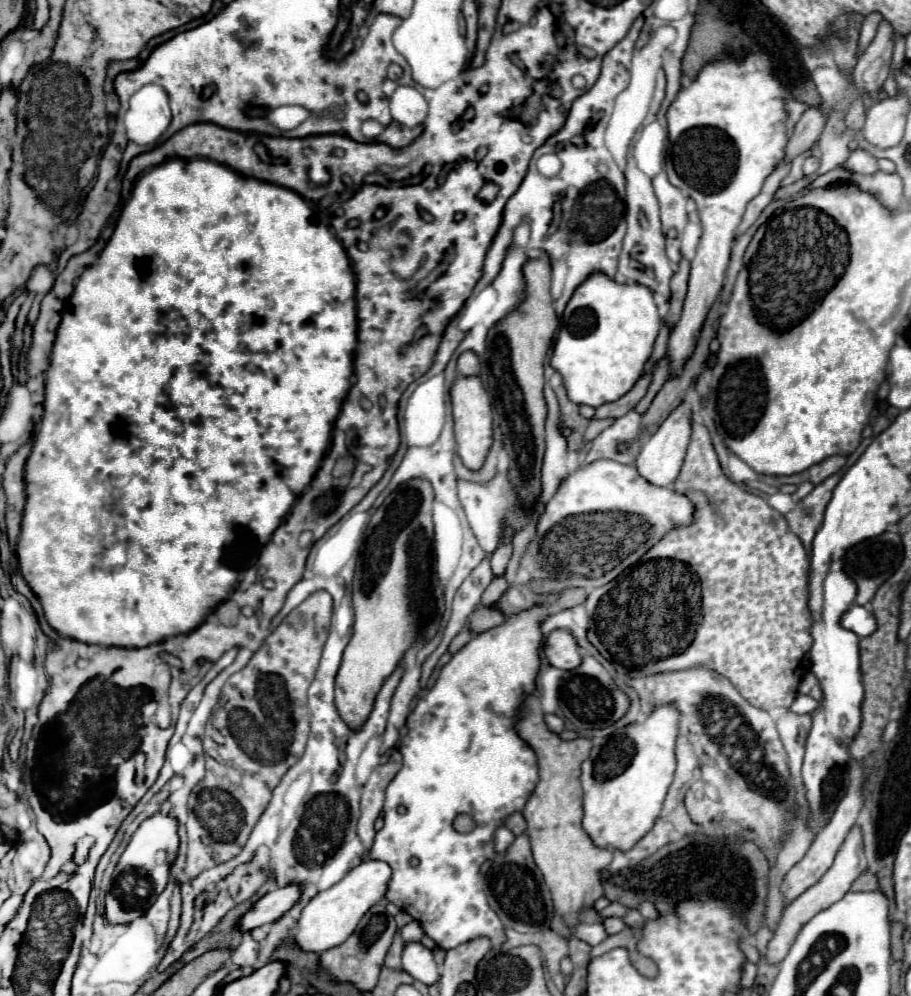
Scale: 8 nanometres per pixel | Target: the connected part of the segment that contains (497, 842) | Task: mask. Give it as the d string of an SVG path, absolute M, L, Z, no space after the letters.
M498 827L498 829L496 829L496 833L494 833L494 847L496 847L498 853L506 851L506 847L508 847L512 841L514 841L514 835L512 835L506 827Z

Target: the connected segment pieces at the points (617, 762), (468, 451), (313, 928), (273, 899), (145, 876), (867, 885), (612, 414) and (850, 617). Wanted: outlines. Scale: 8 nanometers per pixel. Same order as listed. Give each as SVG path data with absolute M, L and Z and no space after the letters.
M658 705L652 709L644 723L632 723L624 729L618 729L614 737L608 737L602 745L596 745L596 751L594 749L590 751L590 757L582 763L582 789L584 789L582 827L598 847L626 851L634 847L634 843L652 829L662 809L666 791L674 779L676 739L678 739L678 709L674 709L674 705Z
M456 377L450 389L450 397L452 397L452 409L454 409L454 437L458 443L456 451L468 469L480 469L492 445L490 397L478 377Z
M362 861L340 883L318 893L302 909L302 915L298 919L296 933L294 933L294 943L306 953L324 953L344 943L354 933L362 915L384 897L390 875L392 875L392 869L384 861Z
M288 885L282 889L274 889L270 893L266 893L264 897L260 897L250 911L246 911L240 921L238 921L238 929L242 933L272 923L276 921L282 913L286 913L300 897L300 889L296 885Z
M156 813L154 817L146 819L132 835L128 847L124 849L114 869L114 883L106 895L106 913L104 913L106 923L128 925L134 919L142 917L156 901L156 897L164 891L168 883L168 869L170 863L176 859L176 853L178 853L176 819L162 813Z
M870 871L862 873L852 885L852 891L874 891L874 889L878 889L878 879Z
M650 373L642 375L642 377L636 381L636 385L632 387L632 391L628 391L628 393L626 393L624 397L620 397L618 401L612 401L612 403L606 403L606 405L598 407L594 419L618 419L618 417L624 417L624 415L644 397L648 385L650 385Z
M852 605L840 619L840 625L852 633L856 633L858 637L866 637L870 633L876 631L876 619L870 611L866 611L860 605Z

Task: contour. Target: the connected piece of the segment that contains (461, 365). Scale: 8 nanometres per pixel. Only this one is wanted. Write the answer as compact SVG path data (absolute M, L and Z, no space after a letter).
M466 351L458 357L458 373L460 375L478 375L480 373L480 359L474 351Z

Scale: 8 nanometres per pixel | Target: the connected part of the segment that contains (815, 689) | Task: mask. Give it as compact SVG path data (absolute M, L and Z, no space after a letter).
M808 673L808 675L802 679L802 683L800 683L800 687L798 687L798 693L806 693L806 695L814 697L816 701L822 701L820 681L814 681L814 675L812 675L812 673Z

